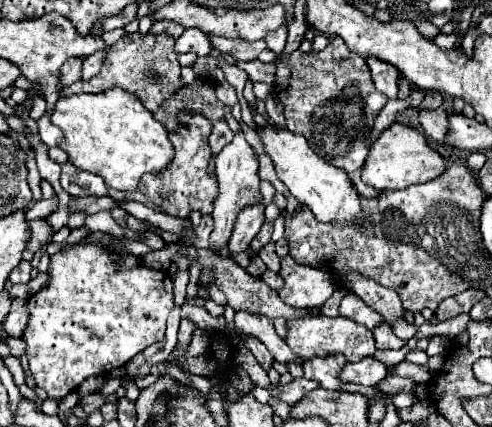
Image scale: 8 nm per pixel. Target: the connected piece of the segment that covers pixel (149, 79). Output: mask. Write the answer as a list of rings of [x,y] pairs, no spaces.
[[[127,34],[123,40],[113,44],[107,52],[107,58],[103,62],[101,72],[91,78],[89,82],[75,82],[60,91],[60,96],[71,94],[83,94],[83,92],[105,92],[111,88],[123,88],[131,94],[135,94],[143,106],[147,106],[149,112],[155,112],[163,100],[171,97],[180,88],[181,66],[177,60],[175,40],[167,34],[163,36],[151,36],[151,34]]]

